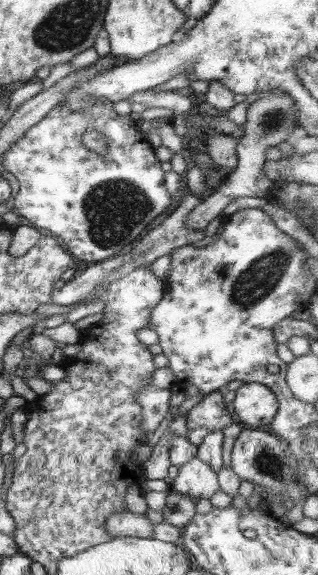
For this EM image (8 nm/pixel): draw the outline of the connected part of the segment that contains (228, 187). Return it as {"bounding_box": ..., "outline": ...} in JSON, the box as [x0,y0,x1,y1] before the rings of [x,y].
{"bounding_box":[185,92,300,231],"outline":[[[268,92],[266,96],[251,103],[246,111],[246,122],[244,124],[244,135],[236,146],[237,166],[228,175],[227,181],[219,188],[212,190],[208,196],[199,201],[199,205],[193,208],[185,218],[185,227],[195,231],[202,231],[215,218],[222,218],[225,207],[239,196],[265,197],[274,181],[269,180],[262,172],[265,152],[270,146],[277,146],[280,142],[287,140],[291,132],[300,126],[298,123],[298,109],[295,100],[284,93]]]}

